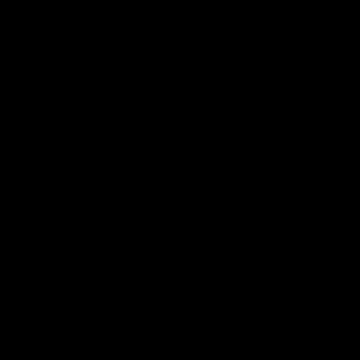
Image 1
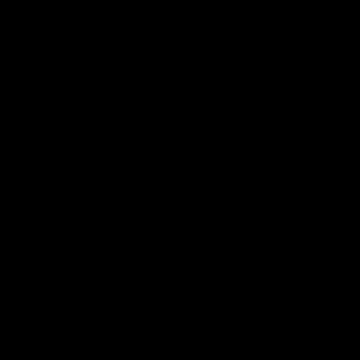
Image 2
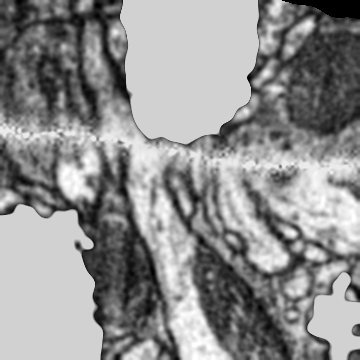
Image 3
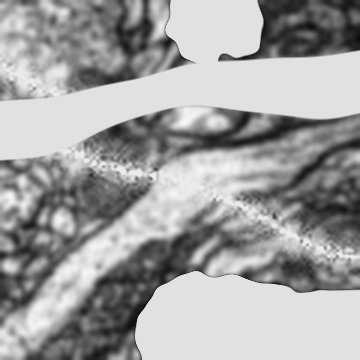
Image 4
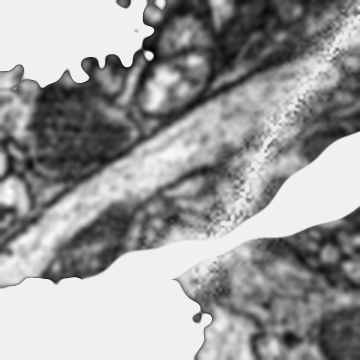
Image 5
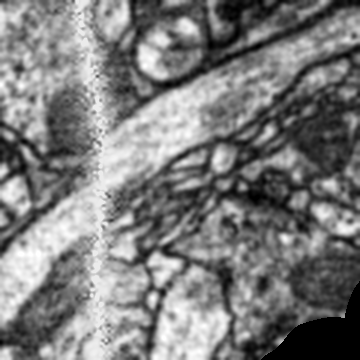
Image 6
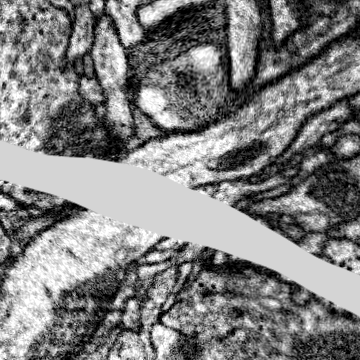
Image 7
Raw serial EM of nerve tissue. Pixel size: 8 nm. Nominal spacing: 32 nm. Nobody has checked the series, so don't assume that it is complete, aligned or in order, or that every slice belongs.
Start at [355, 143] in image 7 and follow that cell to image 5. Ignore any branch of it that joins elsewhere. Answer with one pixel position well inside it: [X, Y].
[343, 98]

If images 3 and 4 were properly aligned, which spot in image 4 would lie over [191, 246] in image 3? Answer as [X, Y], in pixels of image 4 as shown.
[166, 236]

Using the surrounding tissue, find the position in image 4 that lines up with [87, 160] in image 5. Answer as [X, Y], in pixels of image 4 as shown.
[122, 188]

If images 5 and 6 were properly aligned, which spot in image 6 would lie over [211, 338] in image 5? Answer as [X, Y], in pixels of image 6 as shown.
[186, 291]

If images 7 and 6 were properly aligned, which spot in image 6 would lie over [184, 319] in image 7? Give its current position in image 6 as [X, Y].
[196, 250]

